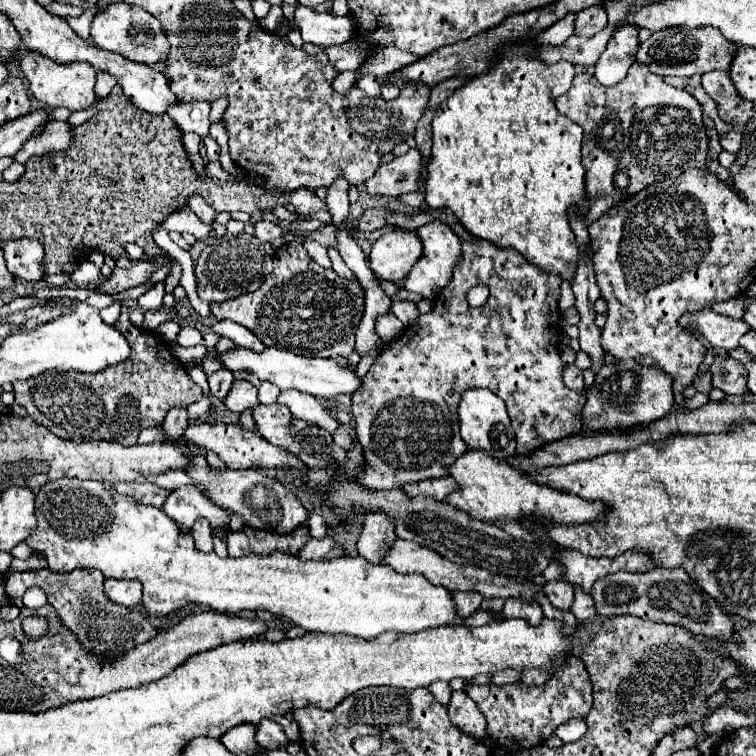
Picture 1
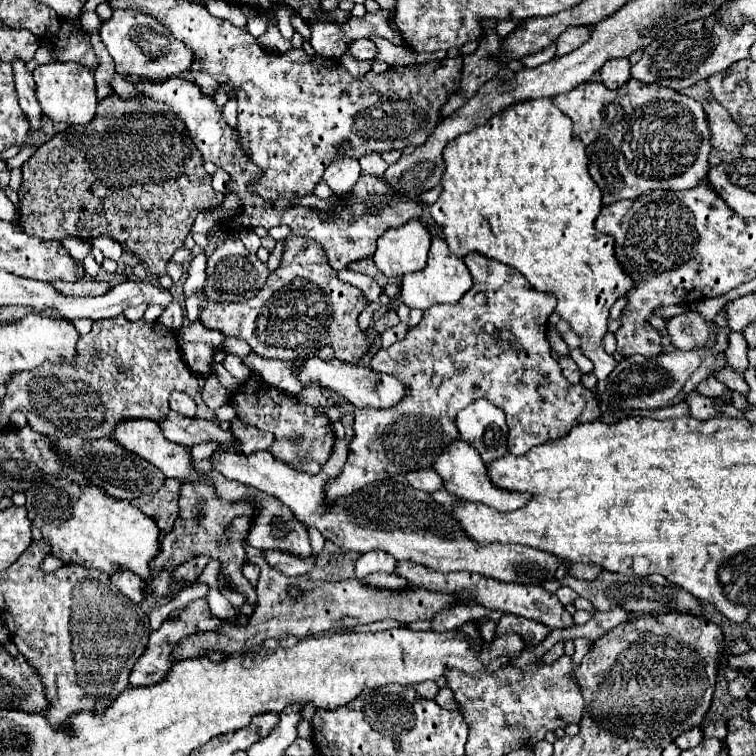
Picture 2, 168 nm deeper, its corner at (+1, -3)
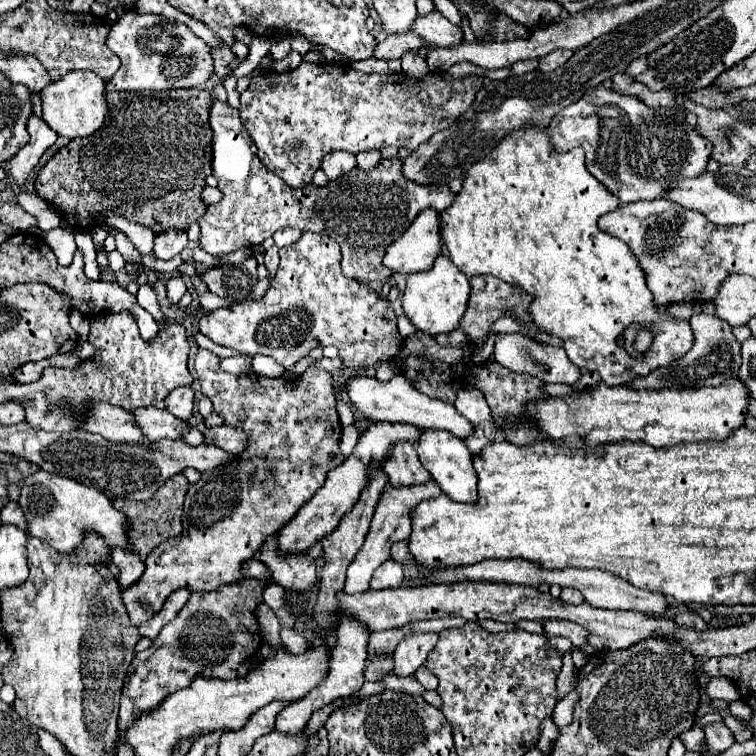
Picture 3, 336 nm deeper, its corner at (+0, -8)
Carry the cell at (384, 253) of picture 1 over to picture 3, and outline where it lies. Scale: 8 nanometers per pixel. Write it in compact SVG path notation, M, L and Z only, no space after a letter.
M426 209L414 223L386 249L382 265L392 273L418 273L430 271L440 253L440 227L438 213Z

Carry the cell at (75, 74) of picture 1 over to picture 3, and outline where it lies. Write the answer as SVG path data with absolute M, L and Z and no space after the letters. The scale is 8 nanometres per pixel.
M70 71L60 79L48 83L40 97L42 97L42 119L58 133L68 139L88 137L98 127L102 127L108 105L104 99L104 81L98 79L92 71Z

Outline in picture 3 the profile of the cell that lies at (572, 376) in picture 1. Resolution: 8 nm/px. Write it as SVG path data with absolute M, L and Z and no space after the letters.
M500 333L496 335L496 345L494 345L494 359L502 363L504 367L510 367L512 371L526 373L532 377L542 379L544 383L566 383L566 385L576 385L580 381L580 369L568 361L566 351L560 347L552 345L542 345L536 343L520 333Z

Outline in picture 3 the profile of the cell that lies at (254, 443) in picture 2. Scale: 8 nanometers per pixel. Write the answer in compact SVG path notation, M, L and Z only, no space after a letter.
M220 425L220 427L206 429L204 435L210 437L210 439L214 439L214 443L216 443L220 449L224 449L224 451L228 451L228 453L234 453L234 455L246 451L246 447L248 447L248 441L246 441L248 435L246 435L246 431L234 429L234 427L230 427L230 425Z

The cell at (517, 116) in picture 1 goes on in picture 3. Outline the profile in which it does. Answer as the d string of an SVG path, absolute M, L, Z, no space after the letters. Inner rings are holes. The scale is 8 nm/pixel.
M526 127L506 135L486 159L476 161L464 171L460 193L438 217L442 241L450 251L450 259L466 277L490 273L526 289L534 295L530 307L534 323L564 341L568 359L580 369L598 371L606 385L620 385L628 383L634 375L646 375L656 367L684 357L692 349L694 335L688 321L658 313L654 303L650 303L650 289L646 287L644 273L632 251L620 239L598 229L598 217L616 207L618 199L586 171L582 149L564 155L556 153L546 127ZM630 323L654 325L654 331L660 331L660 337L654 337L644 359L632 359L616 343Z

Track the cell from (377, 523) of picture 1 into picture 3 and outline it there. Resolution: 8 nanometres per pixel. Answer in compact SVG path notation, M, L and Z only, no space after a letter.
M388 559L382 563L382 567L378 567L372 575L372 581L370 581L370 587L372 589L392 589L392 587L400 587L404 579L404 573L402 573L402 565Z

